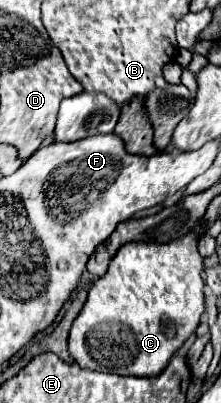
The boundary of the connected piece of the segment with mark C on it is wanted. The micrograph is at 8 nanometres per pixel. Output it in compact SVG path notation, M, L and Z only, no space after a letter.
M187 234L167 244L155 242L129 242L123 244L113 256L109 270L99 276L89 298L71 326L71 356L81 368L99 372L117 372L131 376L157 376L169 364L171 356L195 332L205 312L203 296L203 258L197 252L197 238Z

